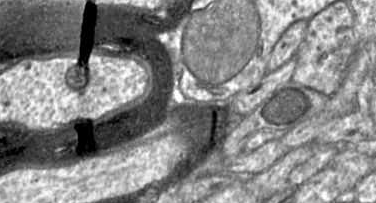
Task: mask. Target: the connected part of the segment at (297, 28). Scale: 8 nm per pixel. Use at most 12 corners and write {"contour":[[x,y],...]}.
{"contour":[[308,20],[292,23],[275,44],[268,72],[294,57]]}

